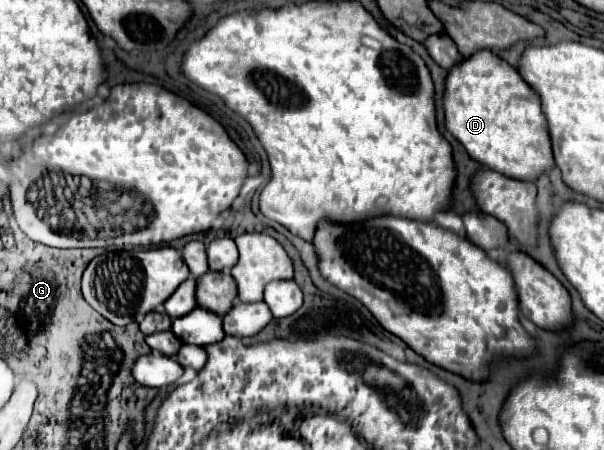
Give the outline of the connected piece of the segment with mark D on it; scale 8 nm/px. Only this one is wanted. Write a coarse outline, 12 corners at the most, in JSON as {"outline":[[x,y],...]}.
{"outline":[[479,51],[449,71],[447,129],[485,167],[555,167],[541,99]]}

